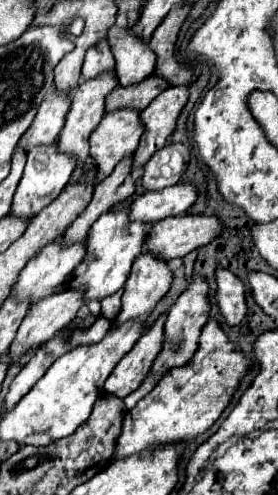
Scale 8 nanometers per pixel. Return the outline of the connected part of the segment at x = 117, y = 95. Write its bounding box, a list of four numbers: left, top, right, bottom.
[105,77,169,113]

